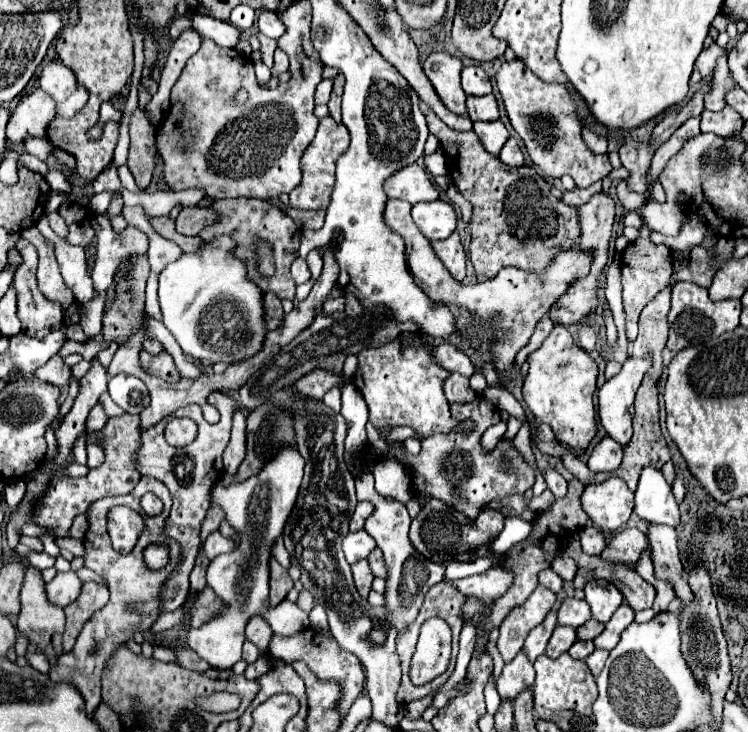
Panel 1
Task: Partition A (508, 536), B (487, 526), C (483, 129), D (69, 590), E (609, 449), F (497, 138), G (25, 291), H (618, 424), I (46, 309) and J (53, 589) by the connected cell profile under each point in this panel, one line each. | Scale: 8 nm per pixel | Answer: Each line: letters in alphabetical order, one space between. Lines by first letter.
A
B
C F
D J
E
G I
H

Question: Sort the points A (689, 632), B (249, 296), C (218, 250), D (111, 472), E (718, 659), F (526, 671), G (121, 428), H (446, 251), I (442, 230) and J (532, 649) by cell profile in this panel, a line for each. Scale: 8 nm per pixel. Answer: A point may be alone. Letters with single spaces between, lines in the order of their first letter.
A E
B C
D G
F
H
I
J

